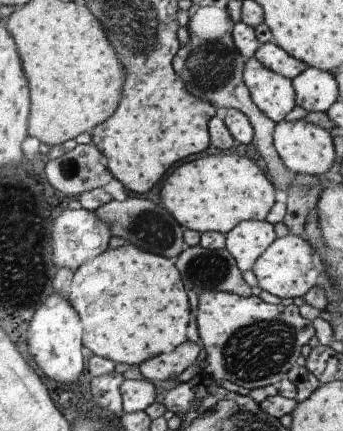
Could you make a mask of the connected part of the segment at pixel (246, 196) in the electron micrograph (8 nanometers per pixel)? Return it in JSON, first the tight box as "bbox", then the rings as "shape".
{"bbox":[160,154,277,235],"shape":[[[209,154],[177,166],[163,182],[160,202],[183,229],[201,234],[207,231],[226,235],[246,220],[265,221],[276,202],[277,190],[255,160],[232,154]]]}

